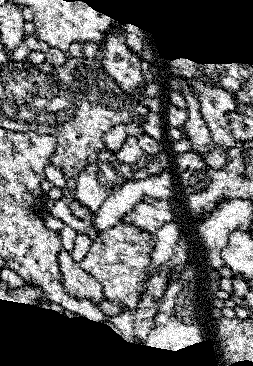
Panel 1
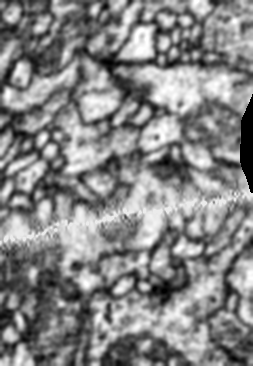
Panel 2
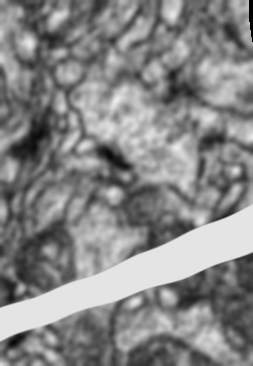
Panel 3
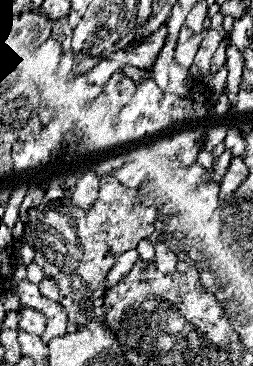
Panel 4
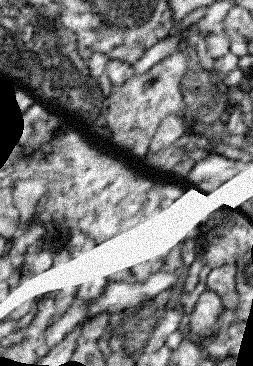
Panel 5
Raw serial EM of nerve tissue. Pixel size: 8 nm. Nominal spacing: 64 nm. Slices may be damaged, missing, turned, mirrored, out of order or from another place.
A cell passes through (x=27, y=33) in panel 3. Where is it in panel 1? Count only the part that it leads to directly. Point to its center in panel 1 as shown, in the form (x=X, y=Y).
(x=244, y=128)

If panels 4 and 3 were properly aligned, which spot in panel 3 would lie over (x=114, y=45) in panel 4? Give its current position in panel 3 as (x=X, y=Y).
(x=90, y=33)

